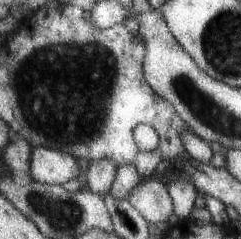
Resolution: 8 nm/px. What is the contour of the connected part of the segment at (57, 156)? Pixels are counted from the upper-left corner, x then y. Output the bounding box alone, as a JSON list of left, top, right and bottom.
[30,145,81,185]

